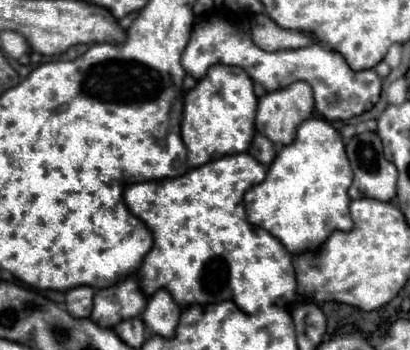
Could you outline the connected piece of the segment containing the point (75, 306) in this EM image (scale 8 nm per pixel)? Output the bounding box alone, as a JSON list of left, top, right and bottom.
[65,287,93,317]

